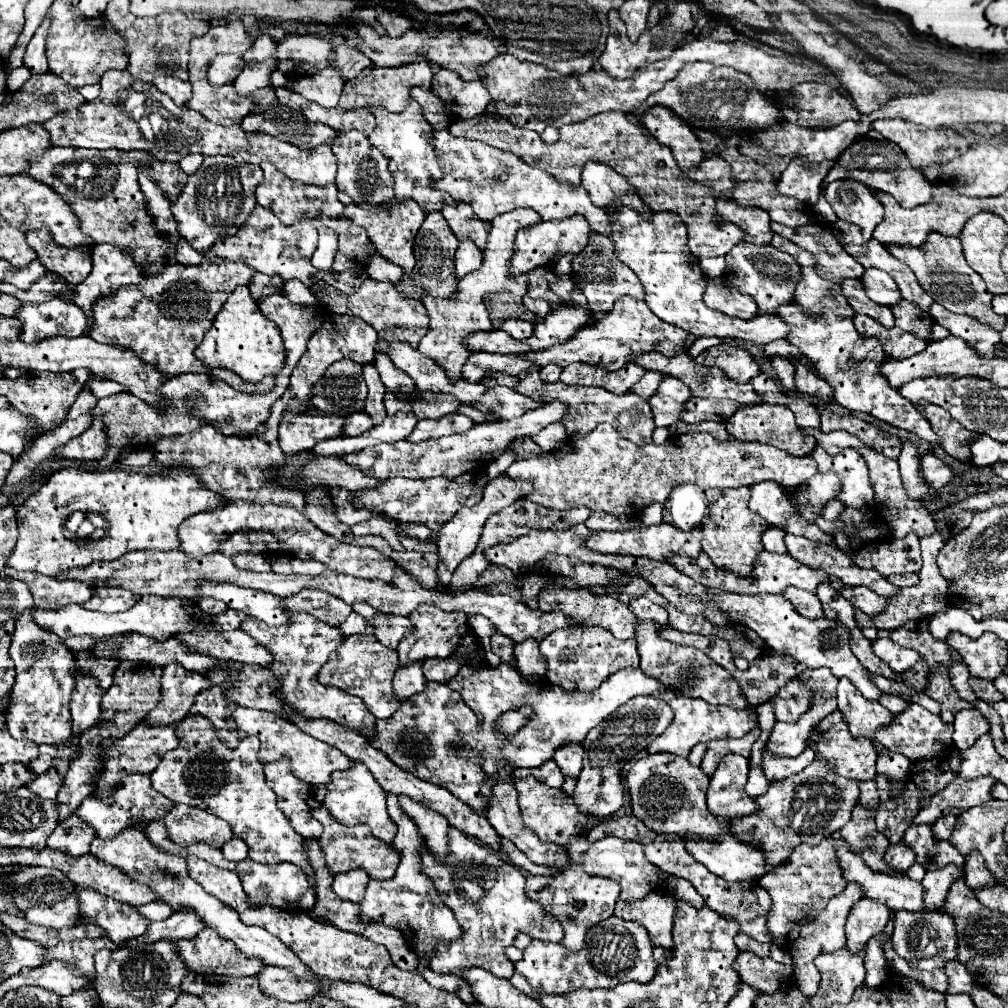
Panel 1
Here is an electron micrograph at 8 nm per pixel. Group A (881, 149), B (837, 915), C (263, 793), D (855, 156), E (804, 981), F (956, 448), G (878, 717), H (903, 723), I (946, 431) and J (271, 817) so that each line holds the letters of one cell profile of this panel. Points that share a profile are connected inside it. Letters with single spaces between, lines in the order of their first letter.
A D
B E
C J
F I
G
H

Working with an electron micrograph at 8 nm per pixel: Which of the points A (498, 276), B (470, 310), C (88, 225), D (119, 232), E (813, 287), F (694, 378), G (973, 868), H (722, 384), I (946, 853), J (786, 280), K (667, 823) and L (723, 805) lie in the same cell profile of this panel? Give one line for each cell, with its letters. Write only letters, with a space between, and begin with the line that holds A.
A B
C D
E
F H
G
I
J
K
L

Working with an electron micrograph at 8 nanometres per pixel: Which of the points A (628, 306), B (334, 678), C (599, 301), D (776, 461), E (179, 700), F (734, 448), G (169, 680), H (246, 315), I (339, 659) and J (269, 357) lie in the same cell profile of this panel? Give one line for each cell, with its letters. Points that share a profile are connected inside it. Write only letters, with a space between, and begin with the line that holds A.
A
B I
C
D F
E G
H J

